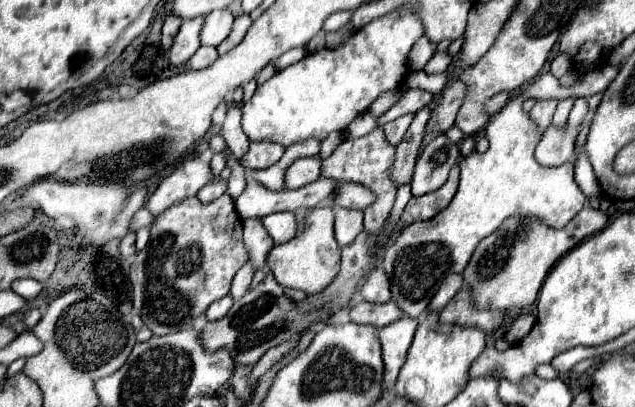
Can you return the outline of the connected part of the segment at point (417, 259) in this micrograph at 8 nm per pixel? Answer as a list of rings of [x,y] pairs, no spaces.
[[[603,66],[587,72],[573,86],[563,88],[559,80],[551,74],[543,74],[535,80],[527,92],[513,96],[497,114],[491,116],[485,128],[485,138],[489,140],[489,150],[483,154],[469,154],[459,162],[459,190],[451,204],[439,212],[433,220],[417,222],[407,226],[397,242],[387,248],[383,268],[391,282],[391,300],[403,310],[403,316],[419,318],[427,310],[431,298],[435,296],[441,280],[449,272],[463,272],[469,256],[477,244],[495,232],[501,222],[509,216],[537,216],[541,222],[561,228],[565,226],[583,206],[585,196],[573,180],[573,164],[561,164],[557,168],[545,168],[537,164],[533,150],[541,132],[531,122],[529,114],[521,110],[523,100],[565,99],[568,97],[589,97],[603,92],[609,82],[617,76],[619,66]]]

